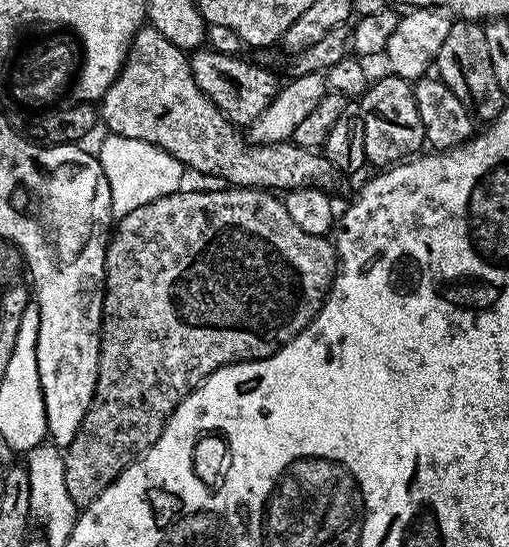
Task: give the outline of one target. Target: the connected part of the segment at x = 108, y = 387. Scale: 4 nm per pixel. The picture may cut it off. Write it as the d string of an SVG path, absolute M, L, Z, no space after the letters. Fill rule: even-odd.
M229 186L224 189L201 191L182 188L176 194L159 196L159 200L151 200L151 204L135 208L135 212L120 215L112 231L105 257L101 355L97 365L95 396L89 405L87 416L83 416L83 424L79 424L75 432L75 440L71 440L71 444L63 450L67 493L78 508L84 508L94 502L103 492L103 488L110 486L136 458L140 458L151 444L155 444L155 440L159 440L165 423L173 415L173 409L196 386L200 386L204 378L211 376L211 372L236 362L254 362L260 358L270 358L279 348L286 346L296 334L306 330L319 312L319 308L325 303L325 295L337 276L339 263L336 245L328 237L303 232L303 228L299 228L299 224L291 220L284 201L276 193L251 186Z

